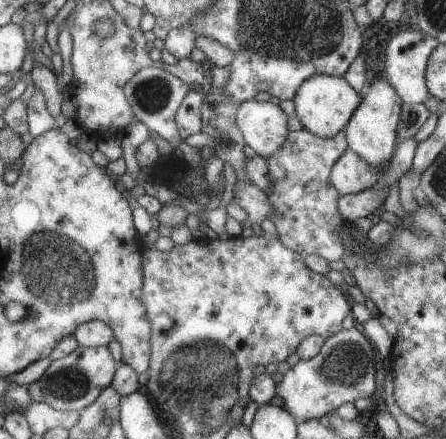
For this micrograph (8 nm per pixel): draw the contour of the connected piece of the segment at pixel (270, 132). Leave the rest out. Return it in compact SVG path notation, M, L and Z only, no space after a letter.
M245 100L235 112L235 125L240 131L243 143L256 156L268 158L285 141L289 131L289 117L275 100L267 103Z

